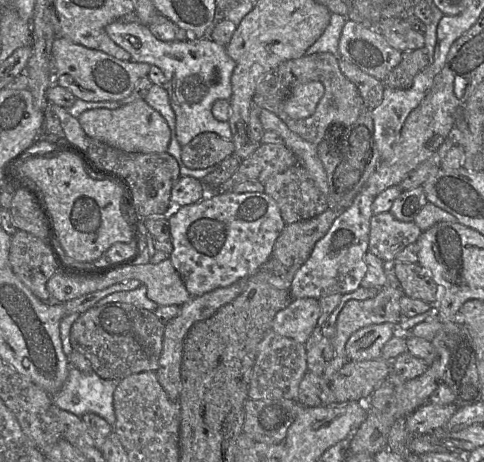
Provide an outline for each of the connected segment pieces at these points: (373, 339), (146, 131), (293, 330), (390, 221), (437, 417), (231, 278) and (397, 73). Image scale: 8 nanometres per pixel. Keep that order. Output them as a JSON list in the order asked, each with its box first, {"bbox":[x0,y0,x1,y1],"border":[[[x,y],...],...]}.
[{"bbox":[345,324,397,361],"border":[[[373,324],[354,332],[348,339],[345,351],[349,361],[380,358],[383,346],[397,333],[396,324]]]},{"bbox":[78,99,171,152],"border":[[[144,99],[136,100],[117,109],[94,108],[80,114],[78,121],[88,137],[97,139],[125,152],[166,152],[171,130],[163,116]]]},{"bbox":[271,298,321,344],"border":[[[295,298],[287,307],[276,313],[271,330],[304,344],[321,314],[319,301],[315,298]]]},{"bbox":[369,212,422,262],"border":[[[391,212],[374,214],[370,220],[369,252],[384,262],[393,262],[406,246],[414,244],[422,234],[415,222],[403,222]]]},{"bbox":[406,402,457,435],"border":[[[427,402],[406,418],[406,429],[410,435],[431,434],[443,428],[457,408],[456,403],[438,405]]]},{"bbox":[168,188,286,297],"border":[[[207,188],[206,197],[197,203],[181,206],[169,216],[168,222],[173,244],[168,259],[179,273],[191,297],[228,287],[252,276],[270,259],[275,241],[286,226],[277,203],[265,192],[216,192]]]},{"bbox":[383,49,429,89],"border":[[[424,49],[410,50],[402,53],[401,62],[383,80],[384,86],[394,89],[409,89],[415,76],[429,64]]]}]

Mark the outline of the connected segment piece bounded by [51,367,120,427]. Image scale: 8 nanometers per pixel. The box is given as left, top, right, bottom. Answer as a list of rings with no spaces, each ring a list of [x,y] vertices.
[[[70,367],[62,388],[51,395],[52,403],[76,416],[94,413],[105,419],[112,427],[116,416],[113,407],[114,391],[120,380],[105,380],[95,372],[83,373]]]

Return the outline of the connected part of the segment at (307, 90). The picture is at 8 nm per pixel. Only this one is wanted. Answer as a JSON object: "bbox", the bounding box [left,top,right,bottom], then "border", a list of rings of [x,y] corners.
{"bbox":[285,81,324,119],"border":[[[308,81],[293,88],[285,101],[285,112],[294,119],[311,116],[324,95],[324,86],[319,81]]]}

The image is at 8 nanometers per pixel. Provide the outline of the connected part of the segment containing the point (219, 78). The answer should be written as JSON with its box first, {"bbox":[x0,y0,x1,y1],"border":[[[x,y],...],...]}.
{"bbox":[105,20,235,146],"border":[[[116,20],[109,23],[105,31],[115,44],[130,54],[130,61],[155,65],[164,73],[167,79],[166,91],[176,117],[176,137],[182,146],[202,132],[214,132],[226,140],[232,140],[228,121],[215,119],[211,111],[216,100],[229,100],[232,95],[231,76],[235,62],[227,54],[225,46],[210,37],[161,41],[139,22]]]}

